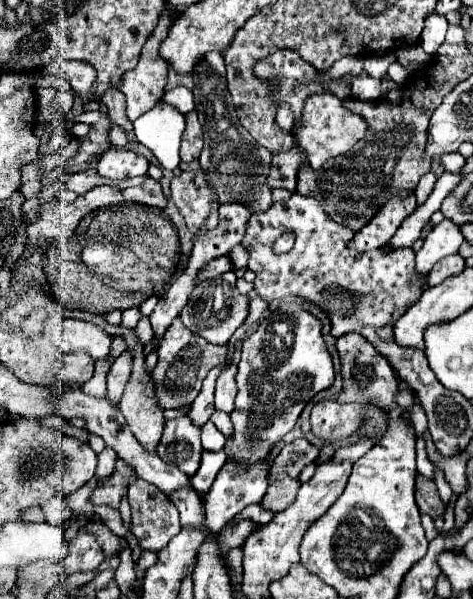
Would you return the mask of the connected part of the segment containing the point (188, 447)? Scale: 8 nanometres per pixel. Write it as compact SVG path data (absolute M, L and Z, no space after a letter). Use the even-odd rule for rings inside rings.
M186 417L166 419L156 453L166 463L174 463L182 473L192 477L202 455L200 427L194 427Z

